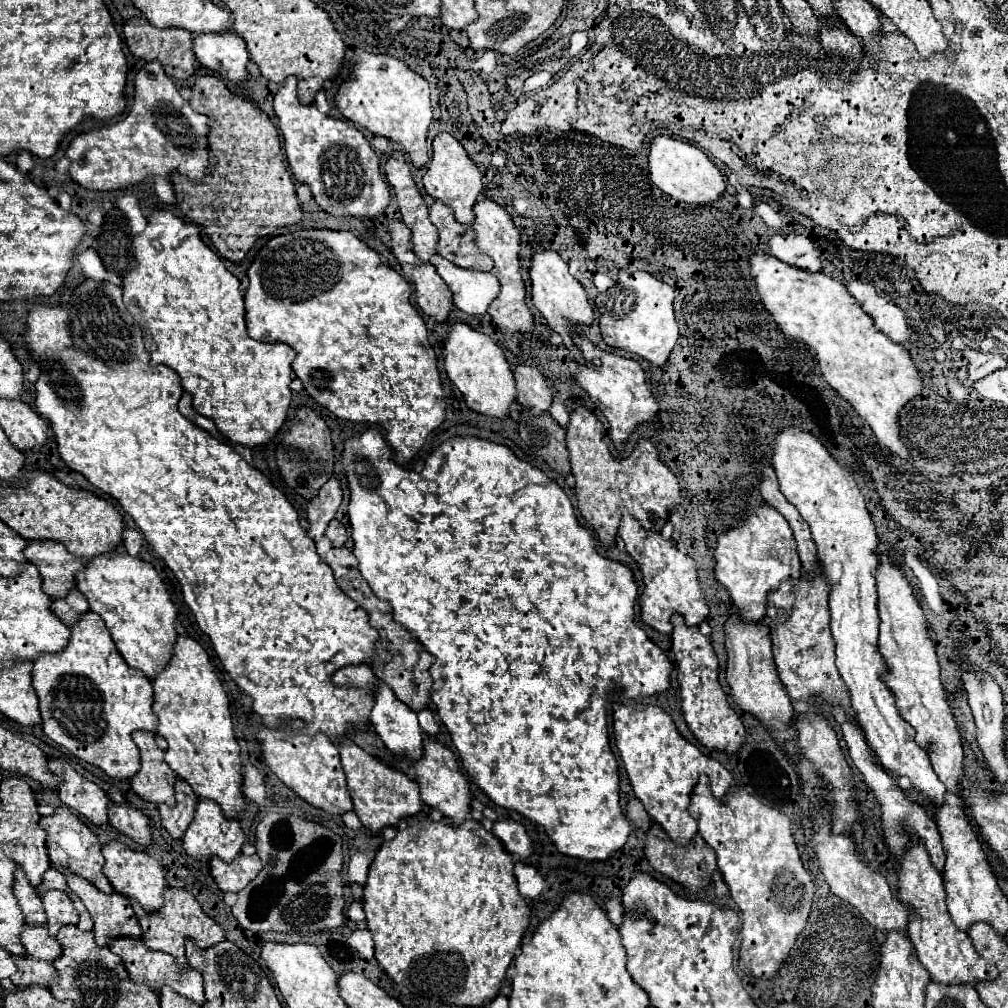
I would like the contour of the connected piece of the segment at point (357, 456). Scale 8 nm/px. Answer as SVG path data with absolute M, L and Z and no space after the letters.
M367 429L361 437L349 439L343 449L343 467L349 481L349 521L355 541L355 557L359 559L359 571L373 589L373 593L389 601L393 617L435 657L429 673L433 677L431 701L437 707L441 721L445 723L451 741L459 753L459 759L479 789L499 807L517 811L525 819L543 825L553 839L559 853L583 861L607 861L619 851L631 825L619 805L619 767L607 741L607 701L611 693L619 691L625 699L651 697L669 689L671 663L665 653L639 629L633 621L637 583L629 567L617 561L609 561L595 551L595 539L585 529L575 513L565 491L553 483L543 471L515 457L515 453L497 443L485 439L451 439L433 451L423 467L423 475L407 471L393 461L391 447L385 443L377 429Z

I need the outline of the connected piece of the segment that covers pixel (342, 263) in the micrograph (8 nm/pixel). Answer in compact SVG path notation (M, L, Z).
M293 229L287 235L279 235L267 241L267 245L257 253L255 261L251 263L249 271L249 287L245 291L245 309L247 309L247 331L251 339L257 341L265 341L265 343L285 343L289 347L295 349L297 357L293 361L293 371L295 375L301 379L305 391L325 409L329 409L333 415L337 415L339 419L347 419L353 423L369 423L375 425L379 429L385 431L387 441L391 443L397 463L405 465L409 463L425 445L427 435L437 429L443 419L445 419L445 393L441 387L441 377L439 377L439 367L437 367L437 355L433 351L433 347L429 345L427 339L427 327L425 321L421 319L421 315L415 311L415 307L411 307L409 295L411 295L411 287L409 283L391 267L383 267L381 259L375 251L371 251L361 239L357 239L353 233L349 231L323 231L323 229Z

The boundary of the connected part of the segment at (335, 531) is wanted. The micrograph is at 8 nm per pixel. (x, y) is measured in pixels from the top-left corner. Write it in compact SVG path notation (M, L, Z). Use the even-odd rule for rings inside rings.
M333 519L333 521L329 523L325 535L329 537L329 541L331 541L333 547L343 547L343 543L345 543L345 539L347 539L347 529L345 529L337 519Z

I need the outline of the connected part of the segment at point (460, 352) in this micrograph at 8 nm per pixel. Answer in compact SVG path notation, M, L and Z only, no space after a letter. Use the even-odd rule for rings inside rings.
M455 323L445 341L445 371L453 385L463 393L463 399L471 411L487 417L505 419L511 403L517 397L511 365L505 359L505 351L485 333L471 329L469 325Z

